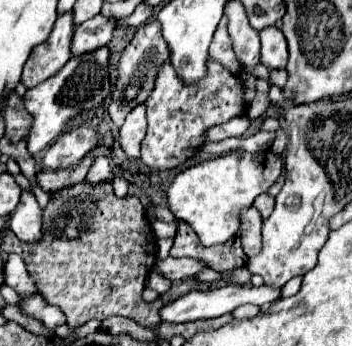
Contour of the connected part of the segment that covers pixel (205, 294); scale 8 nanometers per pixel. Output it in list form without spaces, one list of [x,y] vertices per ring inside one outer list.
[[[223,285],[223,287],[215,287],[215,289],[207,289],[207,291],[191,291],[183,297],[177,297],[169,303],[163,303],[163,307],[159,309],[161,321],[167,323],[189,323],[189,321],[197,321],[197,319],[213,319],[213,317],[221,317],[225,313],[231,313],[235,307],[243,305],[243,303],[253,303],[253,305],[265,305],[271,301],[279,299],[279,289],[273,289],[269,285],[261,285],[261,287],[249,287],[249,285]]]

